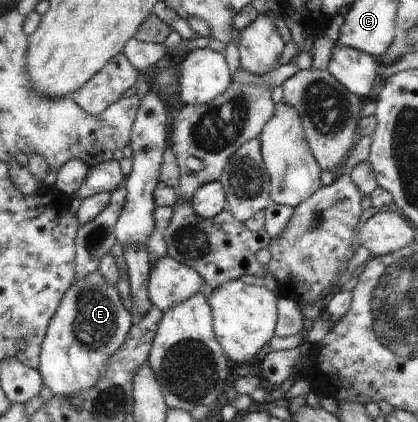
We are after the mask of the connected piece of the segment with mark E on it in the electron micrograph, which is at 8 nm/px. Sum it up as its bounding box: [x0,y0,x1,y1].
[39,270,134,396]

